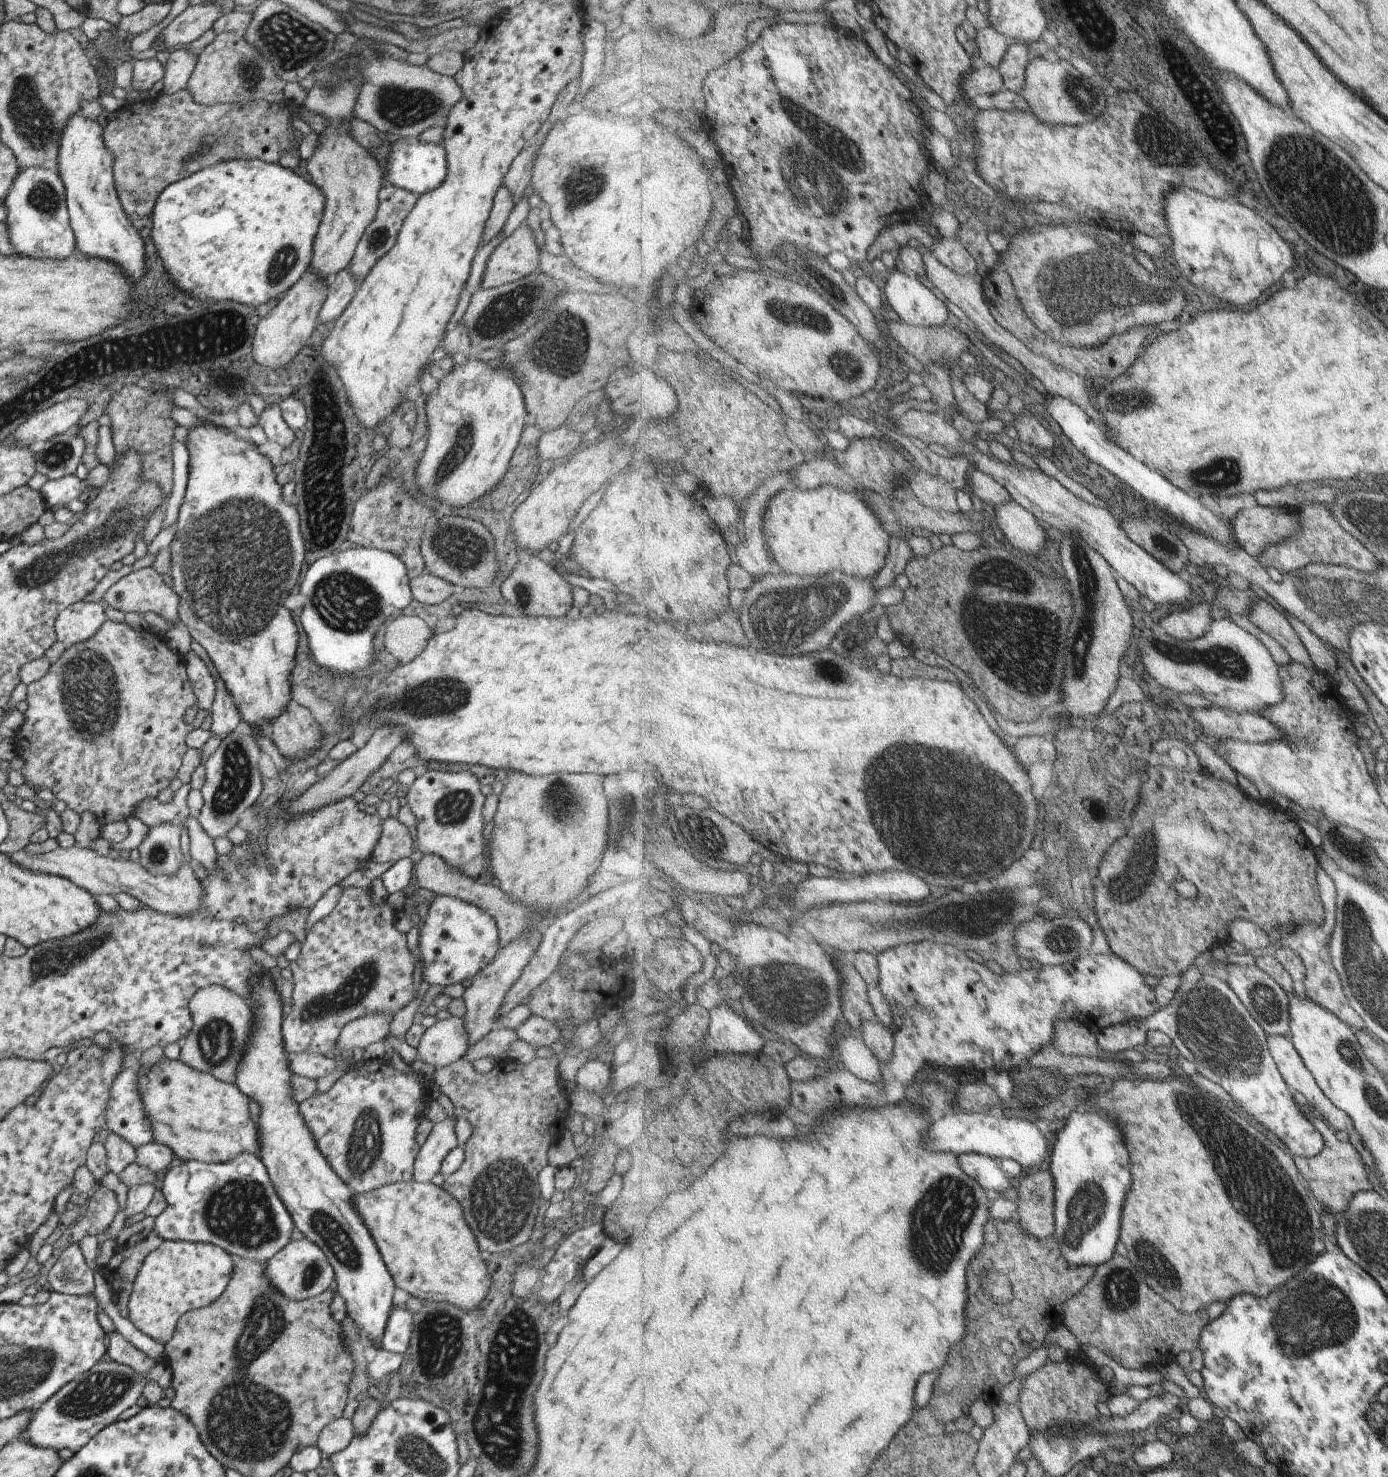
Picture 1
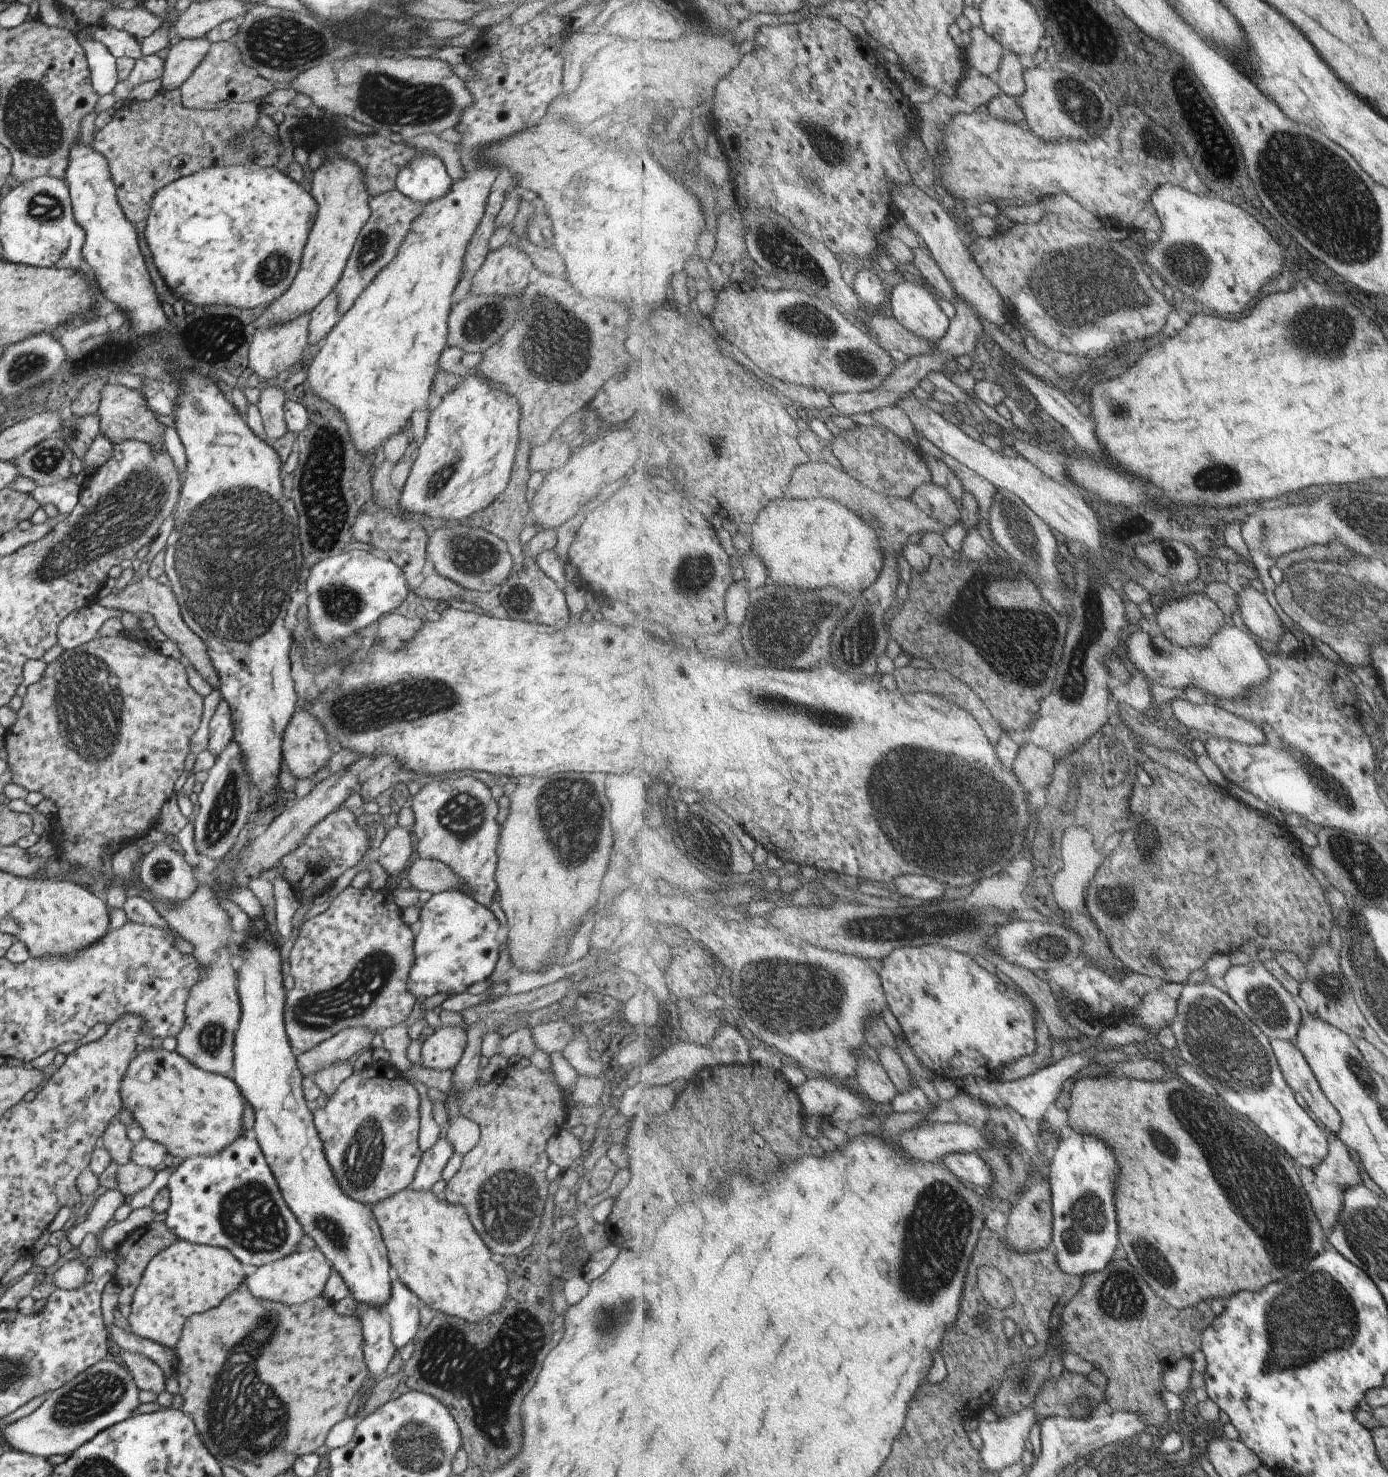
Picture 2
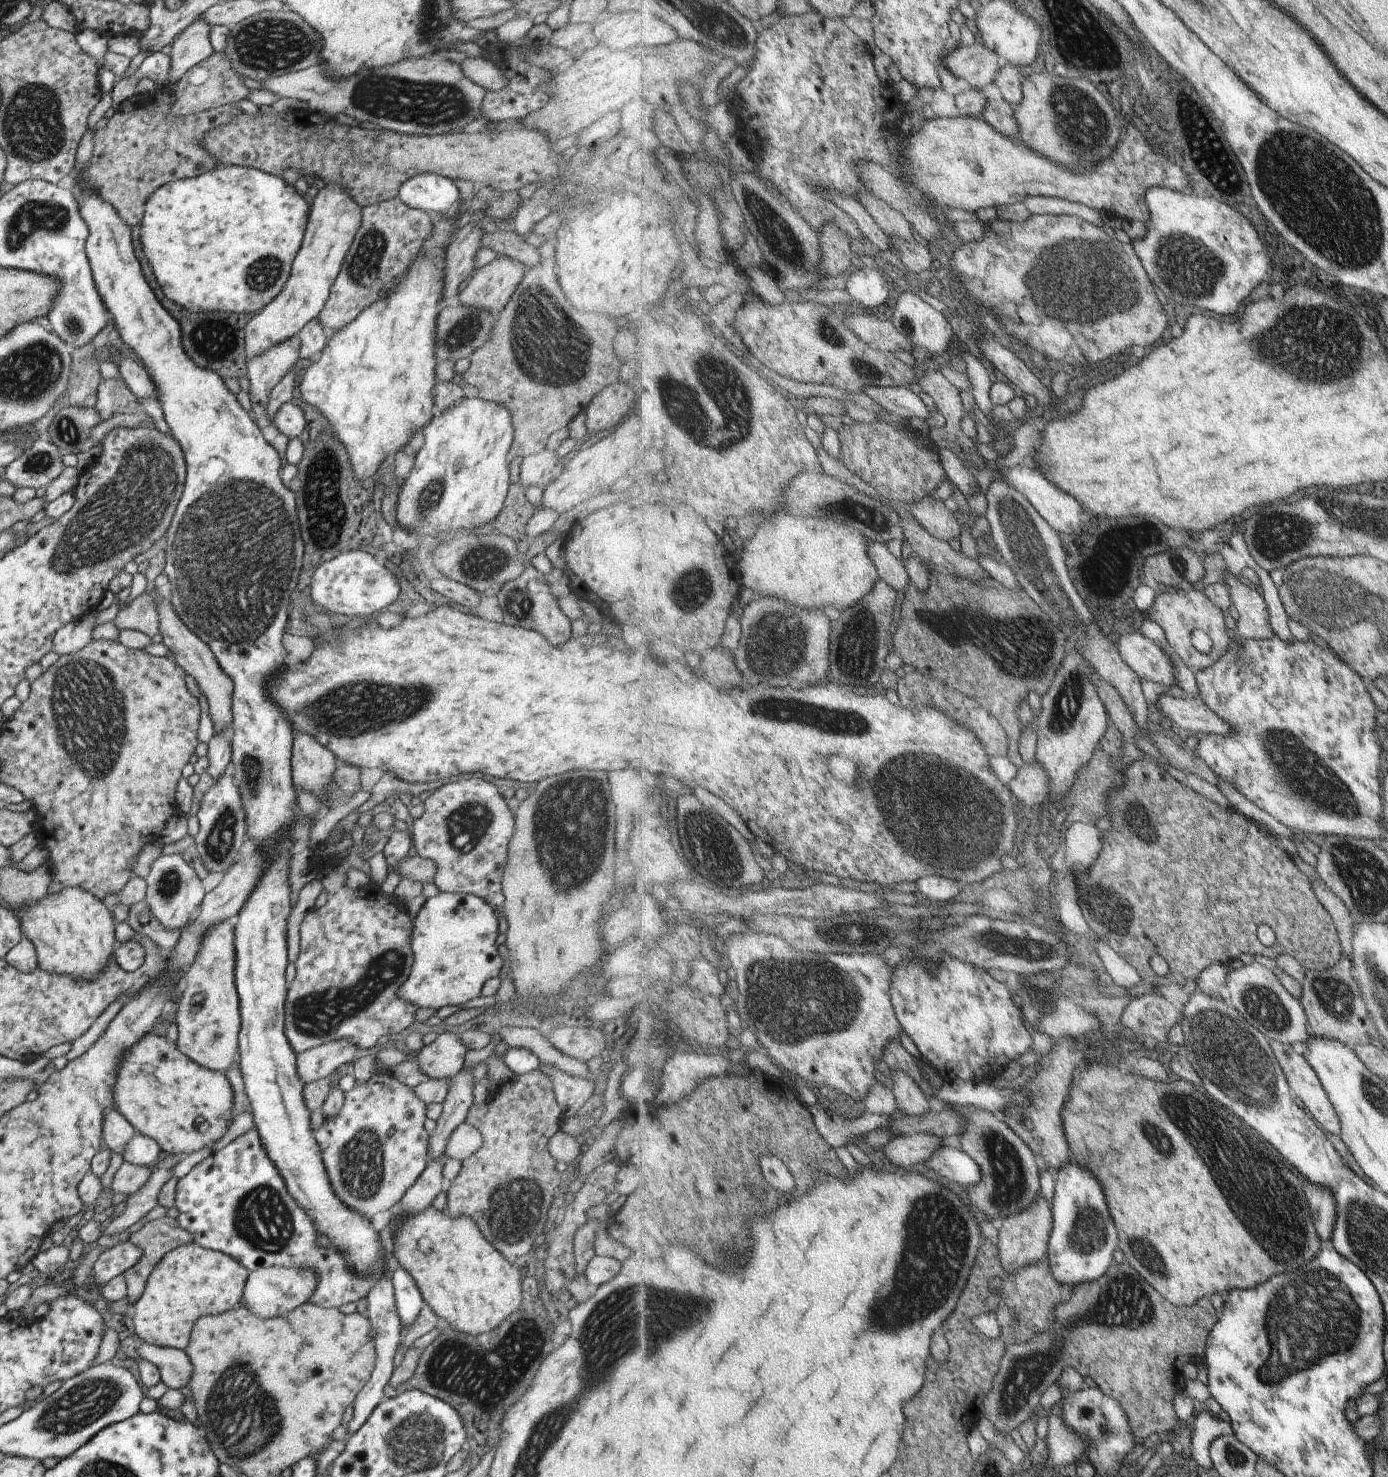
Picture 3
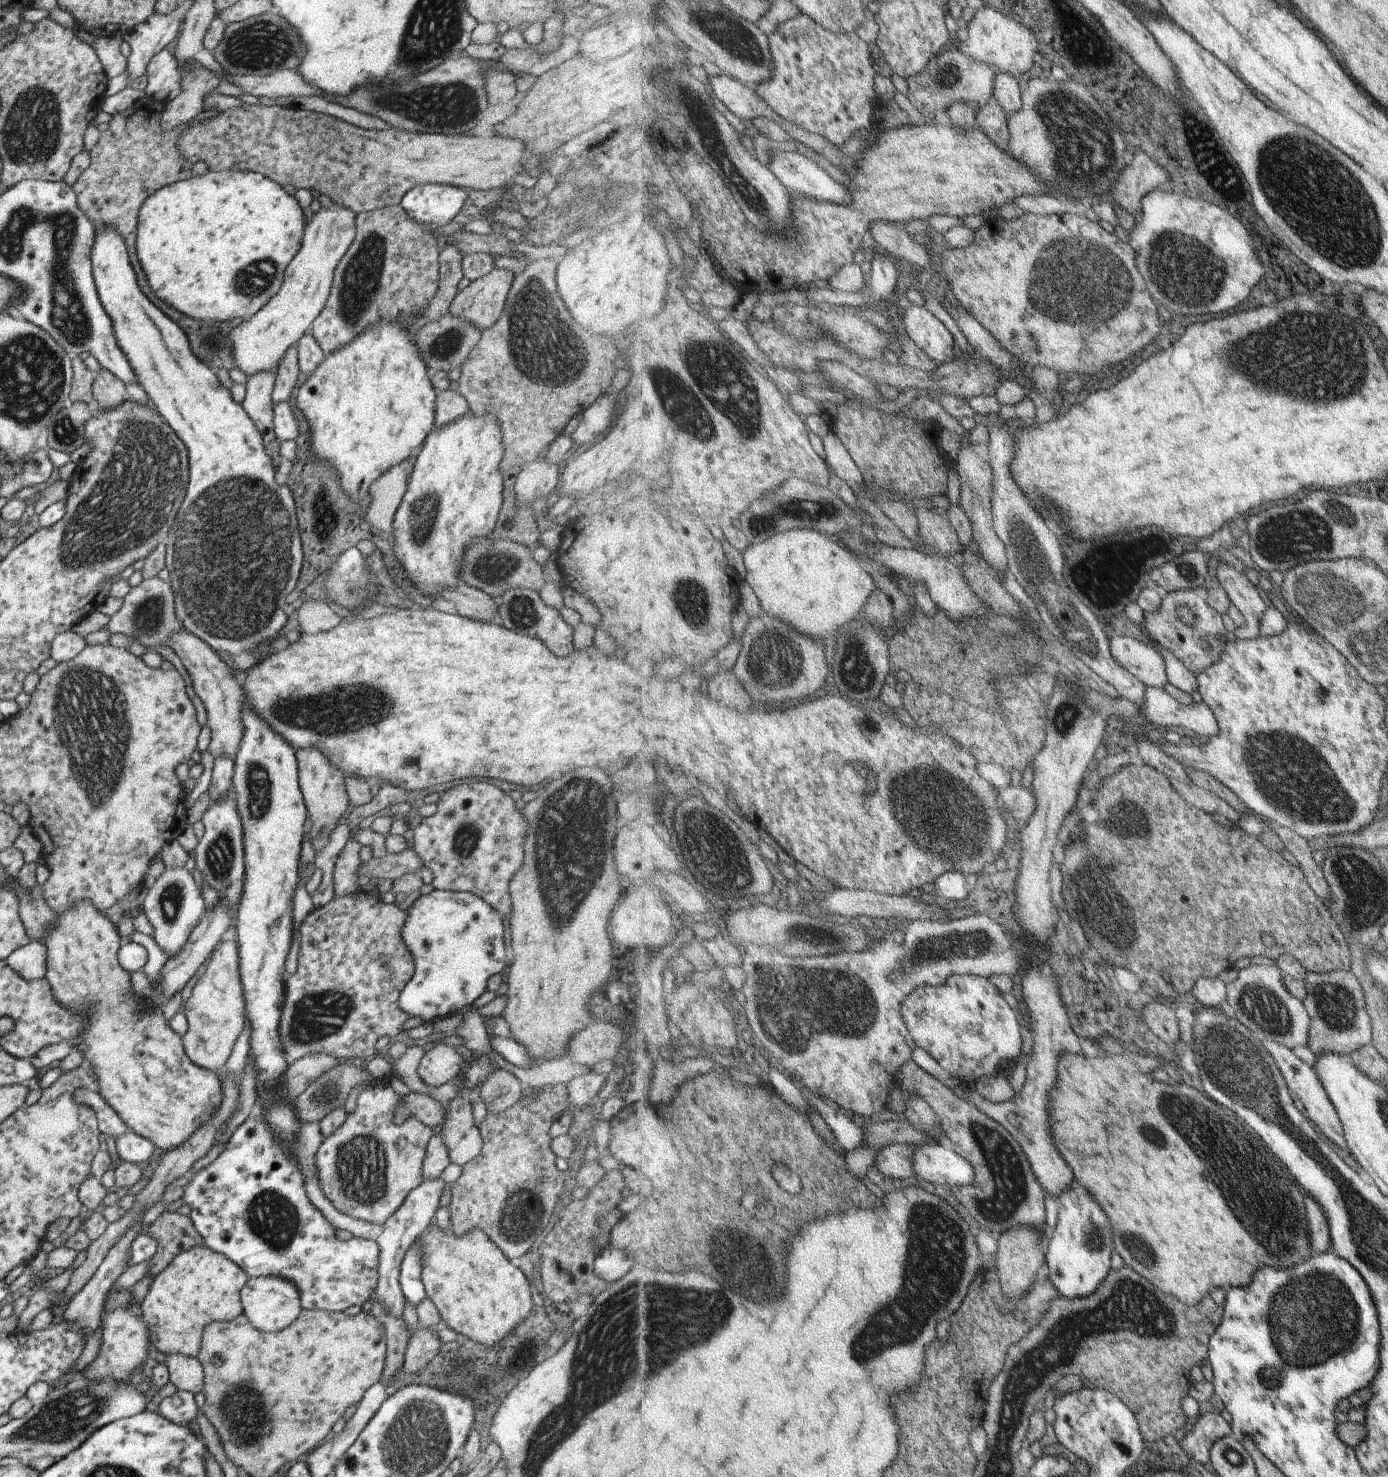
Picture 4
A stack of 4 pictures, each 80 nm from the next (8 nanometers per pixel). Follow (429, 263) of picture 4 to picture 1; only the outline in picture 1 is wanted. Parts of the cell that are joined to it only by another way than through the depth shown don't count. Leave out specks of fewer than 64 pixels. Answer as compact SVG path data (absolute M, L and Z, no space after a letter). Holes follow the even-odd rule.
M385 184L380 190L380 202L374 221L364 230L364 235L356 248L356 252L354 252L354 257L350 260L352 262L350 268L352 268L358 282L362 283L372 270L372 266L378 262L378 258L386 256L388 250L394 246L398 230L410 214L410 210L414 208L416 200L418 200L416 195L391 184Z

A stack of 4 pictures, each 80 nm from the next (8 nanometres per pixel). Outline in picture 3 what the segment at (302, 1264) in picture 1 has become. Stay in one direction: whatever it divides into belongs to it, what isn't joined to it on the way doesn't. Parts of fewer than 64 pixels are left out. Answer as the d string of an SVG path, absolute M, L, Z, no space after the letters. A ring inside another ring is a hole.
M272 1266L262 1268L255 1272L249 1272L247 1277L241 1305L246 1304L254 1316L258 1318L276 1318L280 1319L290 1317L296 1309L299 1309L304 1303L307 1303L316 1290L318 1276L314 1268L285 1268L284 1266Z

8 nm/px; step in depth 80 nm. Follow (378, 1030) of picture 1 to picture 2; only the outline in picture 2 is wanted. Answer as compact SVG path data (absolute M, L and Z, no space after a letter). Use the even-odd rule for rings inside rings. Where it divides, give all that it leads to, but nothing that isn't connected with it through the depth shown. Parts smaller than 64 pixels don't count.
M358 1027L341 1030L331 1039L317 1044L314 1048L311 1048L302 1054L296 1053L297 1065L304 1077L312 1077L317 1071L329 1067L334 1063L351 1062L360 1052L371 1047L372 1039L375 1034L376 1031Z

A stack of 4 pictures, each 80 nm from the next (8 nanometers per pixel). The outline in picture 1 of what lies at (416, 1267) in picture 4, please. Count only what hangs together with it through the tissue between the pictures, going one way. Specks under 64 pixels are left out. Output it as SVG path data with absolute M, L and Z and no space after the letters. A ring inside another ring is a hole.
M404 1306L393 1308L382 1339L382 1348L406 1355L412 1334L412 1314Z

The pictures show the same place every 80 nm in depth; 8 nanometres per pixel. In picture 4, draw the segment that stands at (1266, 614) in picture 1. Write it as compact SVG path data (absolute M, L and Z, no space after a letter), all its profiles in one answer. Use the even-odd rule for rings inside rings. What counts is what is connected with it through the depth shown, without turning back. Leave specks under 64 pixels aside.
M1222 563L1218 567L1218 579L1221 585L1226 588L1231 602L1236 605L1244 615L1246 622L1242 628L1242 638L1256 639L1262 638L1262 618L1268 610L1268 604L1264 596L1260 594L1260 588L1248 578L1248 571L1240 572L1232 564Z

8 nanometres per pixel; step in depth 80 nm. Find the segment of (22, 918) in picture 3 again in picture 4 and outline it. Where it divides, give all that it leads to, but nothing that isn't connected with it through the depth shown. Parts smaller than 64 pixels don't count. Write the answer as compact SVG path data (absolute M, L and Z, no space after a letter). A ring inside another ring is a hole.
M74 902L64 912L56 912L54 916L54 924L50 924L52 928L44 934L44 938L40 938L40 943L46 946L44 978L66 1010L86 1014L90 1020L82 1036L74 1043L75 1048L82 1052L84 1062L90 1064L90 1072L96 1078L96 1092L104 1098L104 1102L110 1104L110 1108L114 1108L129 1131L150 1140L165 1151L182 1146L182 1142L188 1142L202 1124L212 1120L214 1112L222 1104L222 1080L218 1074L191 1062L181 1045L181 1036L166 1024L162 1010L144 1006L142 994L132 992L131 974L118 962L122 939L104 910L98 910L92 902Z

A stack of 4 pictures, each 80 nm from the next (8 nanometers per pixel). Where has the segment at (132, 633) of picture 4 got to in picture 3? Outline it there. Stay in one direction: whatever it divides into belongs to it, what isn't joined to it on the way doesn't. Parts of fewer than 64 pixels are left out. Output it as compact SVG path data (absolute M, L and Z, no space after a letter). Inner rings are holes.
M140 594L126 608L122 608L113 620L114 626L120 631L136 630L146 634L150 639L160 633L156 598L152 594Z

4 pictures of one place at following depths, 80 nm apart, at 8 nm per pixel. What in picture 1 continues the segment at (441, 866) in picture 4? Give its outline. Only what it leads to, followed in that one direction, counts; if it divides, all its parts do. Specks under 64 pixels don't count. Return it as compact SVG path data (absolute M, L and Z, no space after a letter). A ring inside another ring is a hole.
M425 770L420 778L407 790L407 806L416 816L416 844L423 855L436 854L448 865L463 875L478 882L491 885L493 880L486 870L486 846L484 846L484 818L482 808L485 796L481 792L481 784L471 772L442 772L442 770Z

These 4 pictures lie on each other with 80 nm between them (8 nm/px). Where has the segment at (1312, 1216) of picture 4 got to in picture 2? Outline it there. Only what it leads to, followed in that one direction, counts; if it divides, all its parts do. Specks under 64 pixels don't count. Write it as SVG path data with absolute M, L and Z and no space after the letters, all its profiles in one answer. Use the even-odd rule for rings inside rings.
M1336 1135L1330 1136L1330 1156L1326 1156L1324 1162L1320 1162L1314 1168L1304 1168L1300 1166L1302 1176L1302 1183L1305 1186L1306 1195L1309 1196L1310 1203L1313 1204L1314 1213L1317 1215L1318 1222L1321 1223L1322 1228L1328 1230L1330 1233L1337 1223L1338 1216L1342 1212L1344 1206L1344 1190L1362 1184L1360 1170L1356 1167L1350 1154L1343 1150L1343 1145Z

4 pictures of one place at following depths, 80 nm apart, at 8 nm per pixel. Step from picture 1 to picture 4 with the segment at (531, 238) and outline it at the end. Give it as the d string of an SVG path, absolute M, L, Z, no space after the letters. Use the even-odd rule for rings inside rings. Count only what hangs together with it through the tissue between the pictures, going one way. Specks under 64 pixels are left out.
M494 268L483 277L470 282L453 299L449 312L464 322L470 322L480 333L496 324L502 315L515 274Z

